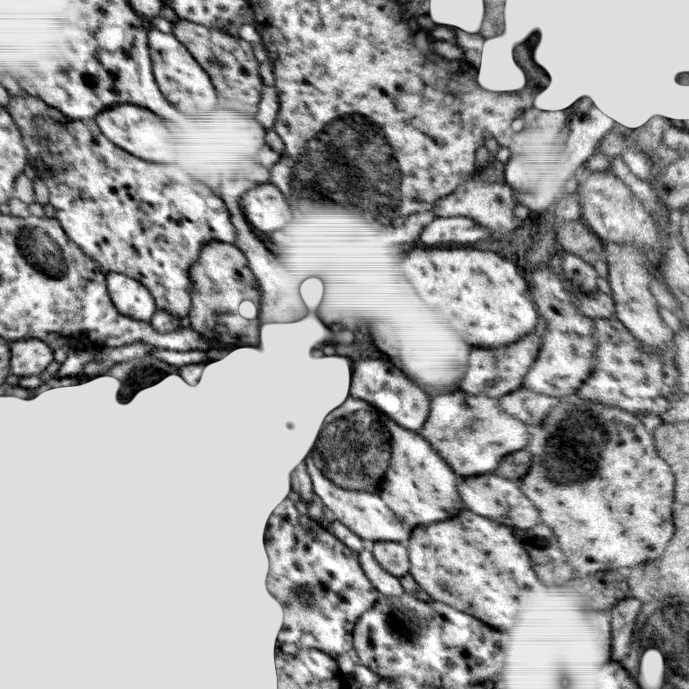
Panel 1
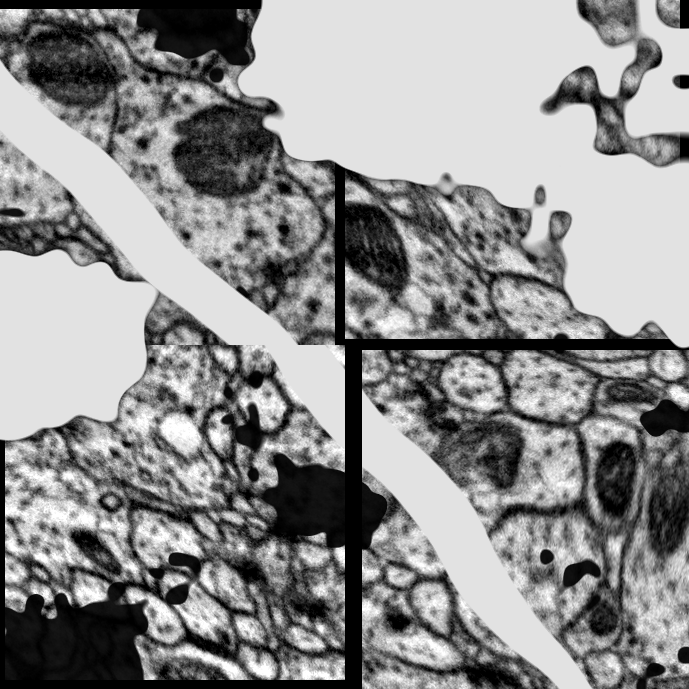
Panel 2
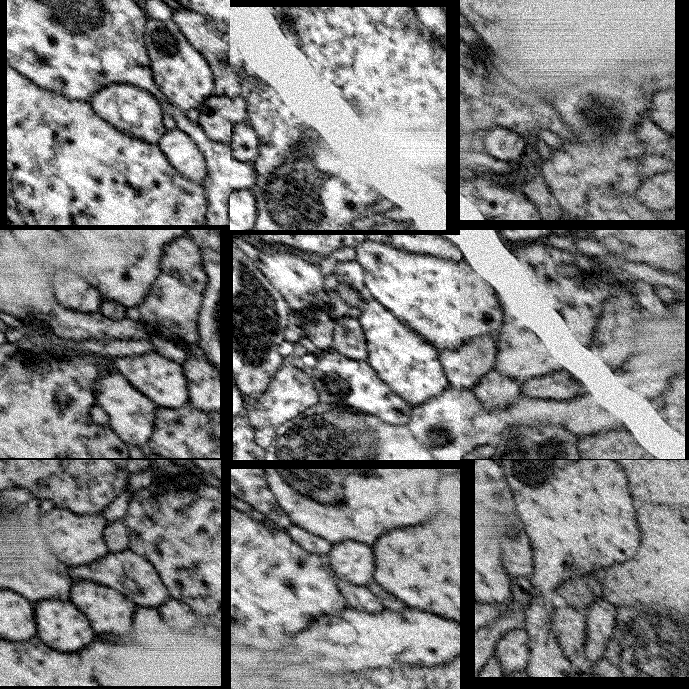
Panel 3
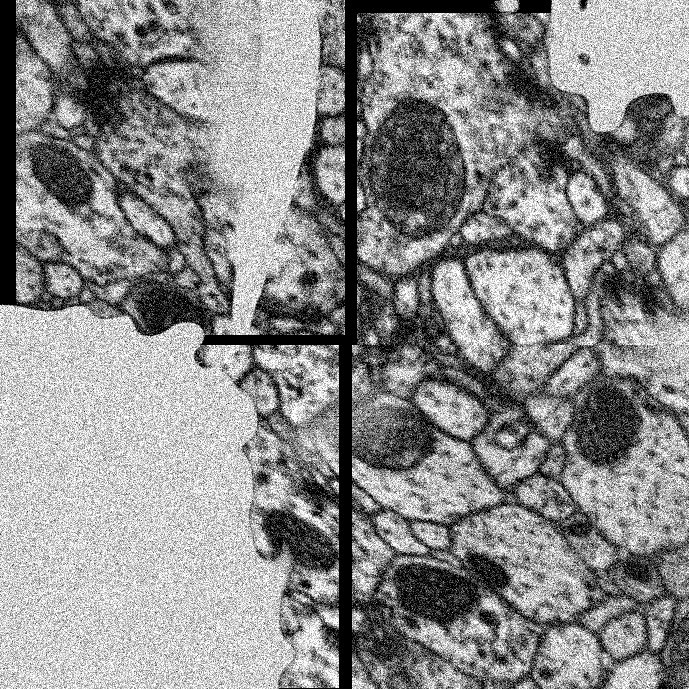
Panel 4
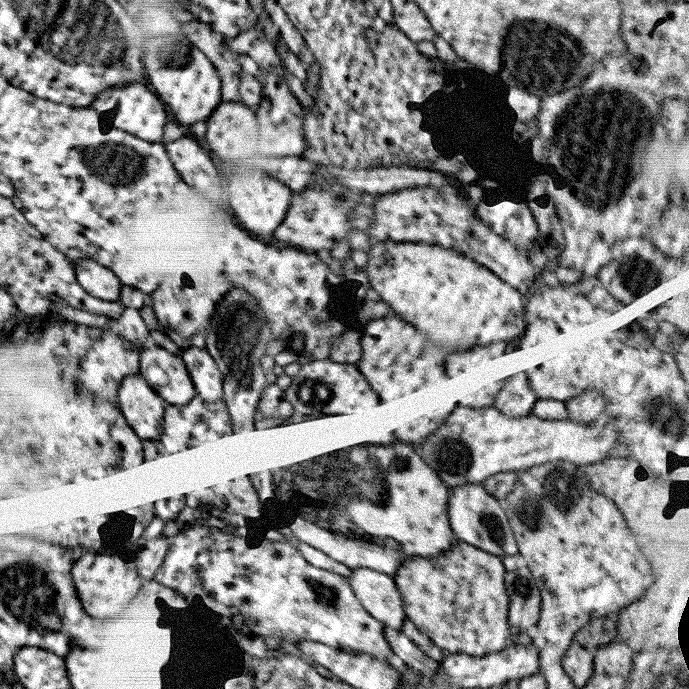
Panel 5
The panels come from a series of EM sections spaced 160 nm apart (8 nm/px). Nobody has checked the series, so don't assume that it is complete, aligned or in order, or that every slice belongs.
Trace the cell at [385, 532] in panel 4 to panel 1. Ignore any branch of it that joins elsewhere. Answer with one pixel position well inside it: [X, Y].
[385, 583]

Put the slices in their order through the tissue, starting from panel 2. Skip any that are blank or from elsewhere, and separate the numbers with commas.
2, 5, 3, 1, 4

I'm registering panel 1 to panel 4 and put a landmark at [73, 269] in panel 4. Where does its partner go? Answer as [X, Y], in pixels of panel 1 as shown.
[43, 351]

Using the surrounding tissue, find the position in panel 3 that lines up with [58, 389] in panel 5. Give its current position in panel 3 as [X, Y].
[43, 405]

